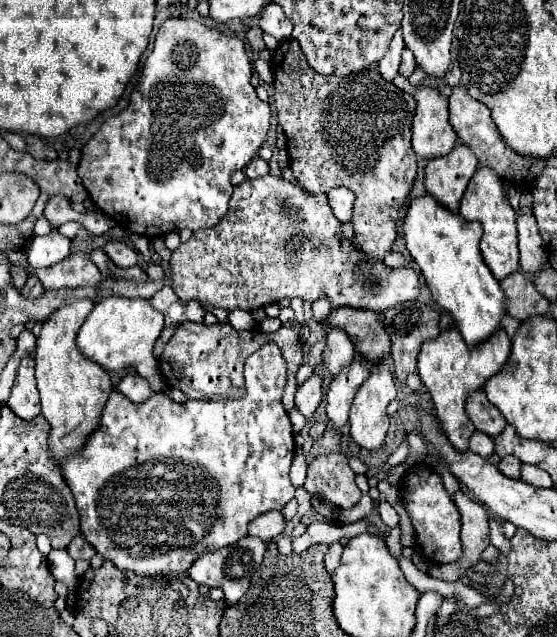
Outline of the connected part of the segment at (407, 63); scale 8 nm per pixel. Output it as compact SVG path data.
M409 48L403 50L403 60L401 60L401 66L399 66L399 74L409 78L415 70L415 58L413 58L413 52Z

